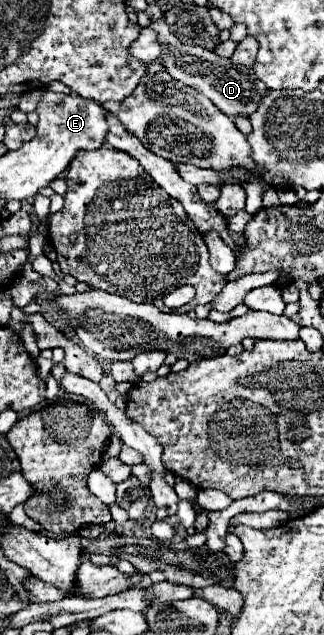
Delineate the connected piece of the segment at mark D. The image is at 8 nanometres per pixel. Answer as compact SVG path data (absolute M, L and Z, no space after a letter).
M158 19L150 25L156 33L158 33L158 39L164 47L162 51L162 63L166 67L166 71L172 75L172 79L196 89L198 93L206 95L224 115L228 117L250 117L258 105L260 105L260 99L264 99L264 95L268 95L268 87L256 77L256 73L250 69L250 67L244 67L244 65L234 65L230 59L224 59L220 55L216 55L214 51L210 49L204 49L204 47L190 47L190 45L182 45L172 33L170 33L170 27L166 25L164 19Z

